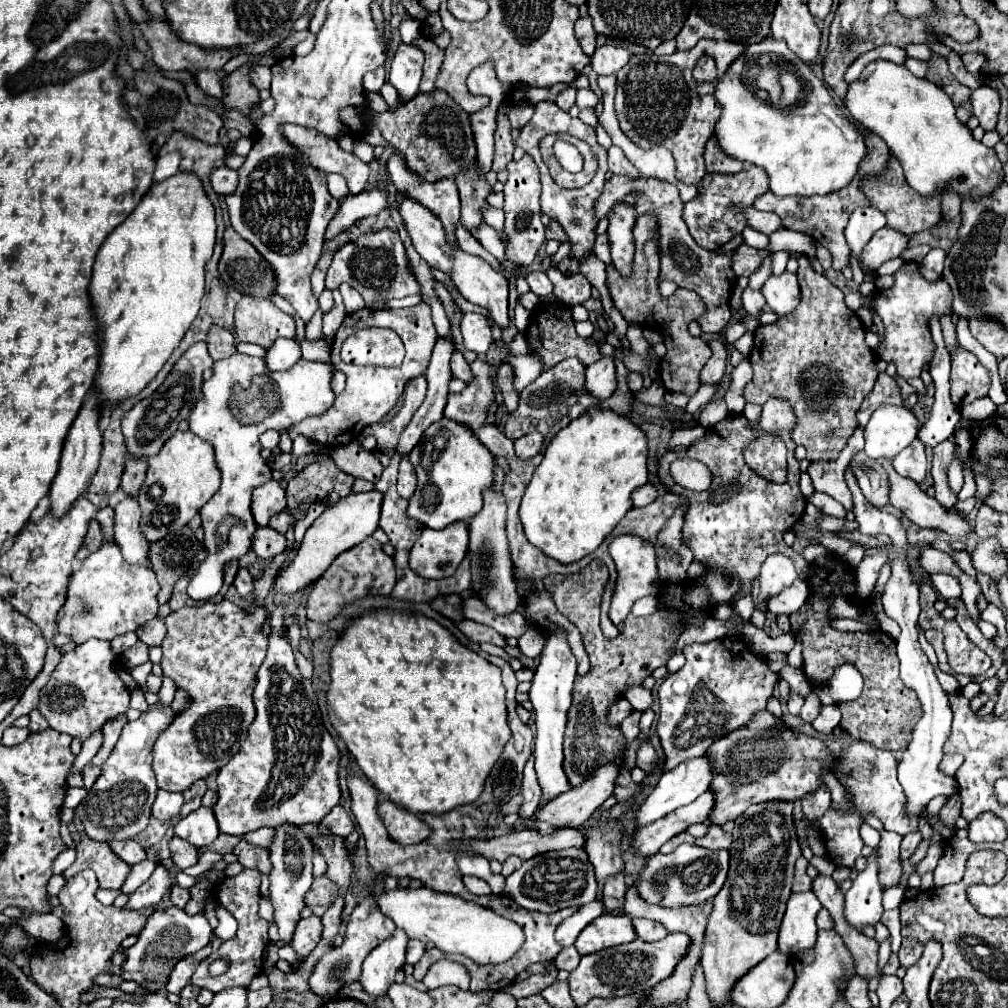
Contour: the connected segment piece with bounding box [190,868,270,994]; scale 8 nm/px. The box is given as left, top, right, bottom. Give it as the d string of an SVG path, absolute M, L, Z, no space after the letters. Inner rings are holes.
M244 868L240 874L236 876L228 876L224 880L220 880L212 890L210 894L216 898L216 902L220 906L224 906L238 922L238 934L234 938L230 938L228 942L224 942L220 946L220 950L212 952L208 958L204 958L194 976L192 976L192 984L194 986L200 986L200 988L208 988L210 992L220 992L224 988L232 988L232 986L244 986L248 988L248 984L252 982L254 976L258 976L262 972L262 962L264 962L264 952L270 944L270 938L266 936L268 934L268 922L262 920L258 916L258 902L260 902L260 894L258 894L258 888L260 888L260 872L258 870L250 870L250 868ZM216 958L228 958L230 960L230 966L226 970L226 974L222 974L220 978L212 978L208 974L208 966L210 962L214 962Z

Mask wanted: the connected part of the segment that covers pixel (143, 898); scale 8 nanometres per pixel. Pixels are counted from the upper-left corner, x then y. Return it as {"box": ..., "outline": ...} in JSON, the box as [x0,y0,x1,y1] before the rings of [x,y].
{"box":[126,864,172,910],"outline":[[[160,864],[160,866],[156,866],[150,880],[146,884],[142,884],[134,894],[130,894],[126,908],[142,910],[148,906],[156,906],[162,900],[162,896],[168,892],[170,886],[172,886],[172,872],[168,872],[168,868],[164,864]]]}

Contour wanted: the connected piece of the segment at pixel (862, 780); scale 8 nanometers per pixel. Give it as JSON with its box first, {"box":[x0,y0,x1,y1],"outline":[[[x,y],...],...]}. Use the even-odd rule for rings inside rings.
{"box":[838,742,918,834],"outline":[[[854,742],[842,752],[842,762],[838,770],[838,780],[854,798],[854,808],[872,812],[886,824],[886,830],[896,830],[898,834],[908,834],[918,830],[918,818],[906,818],[906,796],[896,780],[896,758],[890,752],[878,750],[868,742]]]}

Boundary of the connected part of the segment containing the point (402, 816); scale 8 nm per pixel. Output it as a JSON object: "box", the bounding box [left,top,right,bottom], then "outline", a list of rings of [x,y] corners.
{"box":[378,800,430,846],"outline":[[[382,800],[378,804],[378,816],[382,824],[386,826],[388,836],[398,842],[400,846],[410,846],[410,844],[420,844],[428,838],[430,828],[416,816],[410,814],[390,800]]]}

